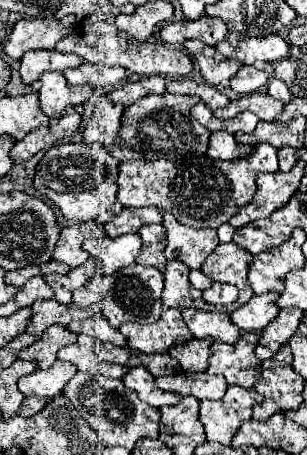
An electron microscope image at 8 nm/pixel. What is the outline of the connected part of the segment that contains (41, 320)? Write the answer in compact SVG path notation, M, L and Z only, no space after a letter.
M38 300L32 304L32 316L28 320L26 332L40 336L48 326L52 324L62 324L68 326L72 322L74 306L58 304L58 300Z

